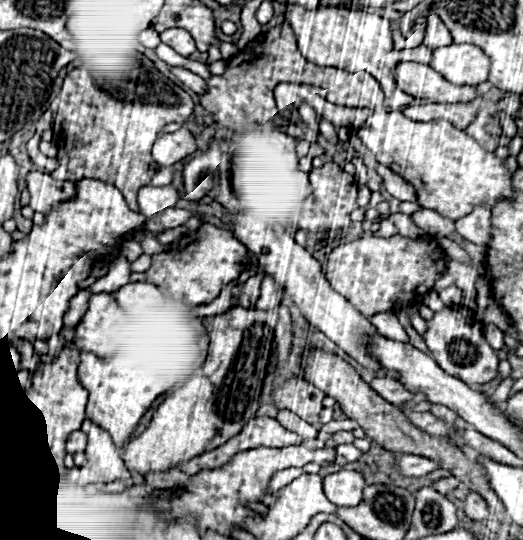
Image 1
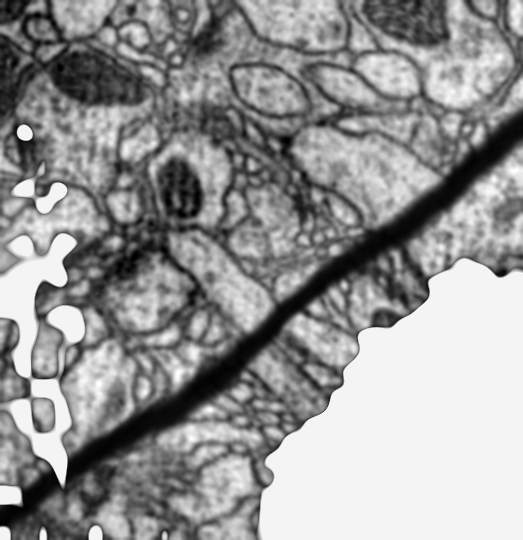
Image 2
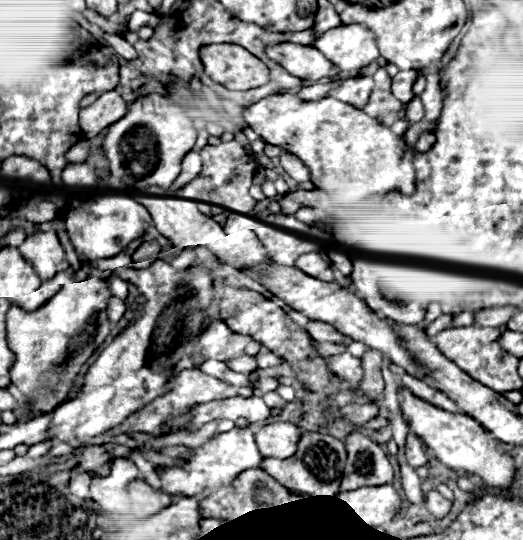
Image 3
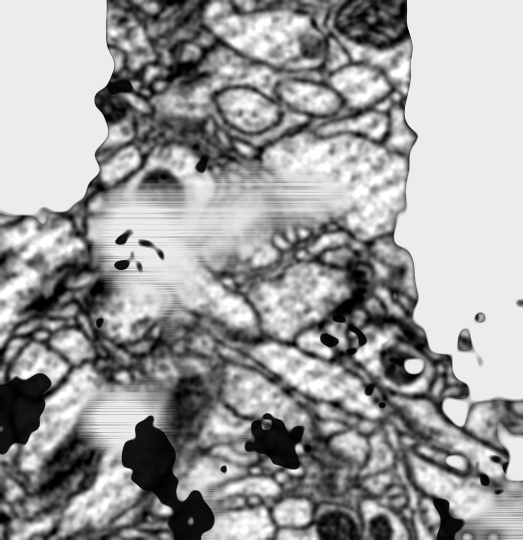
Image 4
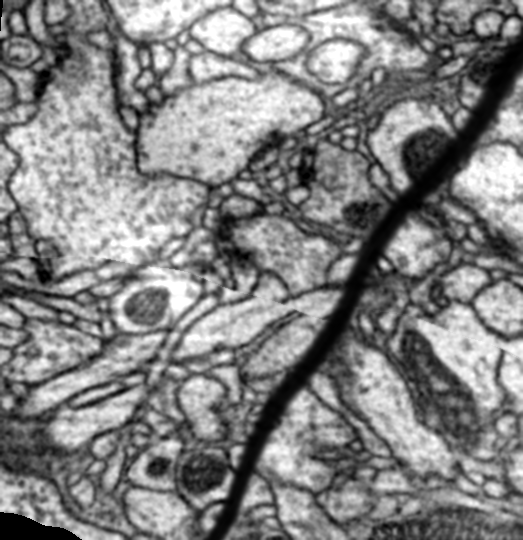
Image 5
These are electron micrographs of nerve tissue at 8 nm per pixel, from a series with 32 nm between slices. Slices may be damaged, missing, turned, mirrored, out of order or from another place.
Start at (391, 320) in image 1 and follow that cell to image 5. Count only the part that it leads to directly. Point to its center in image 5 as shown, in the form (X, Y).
(269, 290)

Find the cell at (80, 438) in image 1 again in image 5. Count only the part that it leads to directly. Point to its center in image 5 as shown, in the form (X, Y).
(505, 426)

